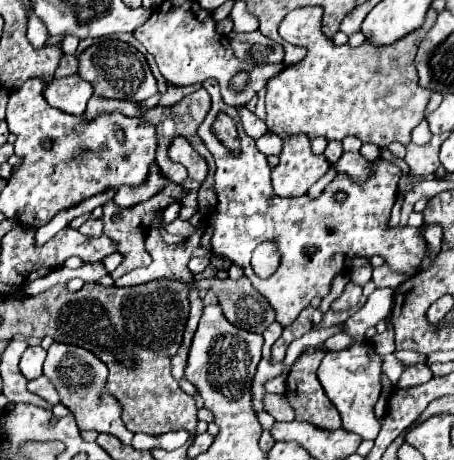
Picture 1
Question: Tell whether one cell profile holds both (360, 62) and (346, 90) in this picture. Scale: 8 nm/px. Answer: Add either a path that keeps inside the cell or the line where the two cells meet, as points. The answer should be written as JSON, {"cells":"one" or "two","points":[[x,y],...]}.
{"cells":"one","points":[[350,83]]}

